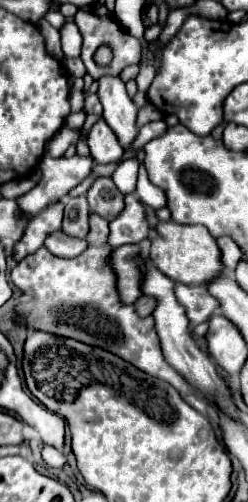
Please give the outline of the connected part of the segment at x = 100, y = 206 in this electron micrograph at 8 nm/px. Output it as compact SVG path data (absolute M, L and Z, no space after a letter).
M101 177L93 183L93 187L87 191L87 201L93 213L103 215L103 219L111 221L119 211L123 211L123 193L115 187L111 177Z

